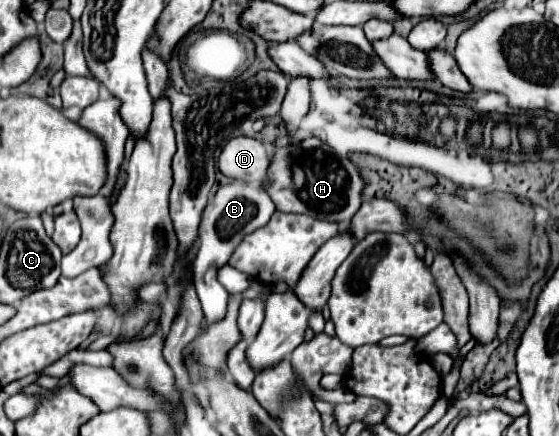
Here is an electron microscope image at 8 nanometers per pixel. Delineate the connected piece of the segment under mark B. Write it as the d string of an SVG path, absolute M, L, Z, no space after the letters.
M231 182L225 184L217 190L213 200L207 204L207 210L203 212L203 220L199 226L199 248L197 248L197 258L193 262L193 284L199 296L199 302L203 306L203 314L207 322L219 322L225 318L227 312L227 300L229 292L215 280L217 268L227 264L229 254L241 238L261 226L265 226L275 212L275 204L271 198L257 190L257 186L249 186L245 182Z

